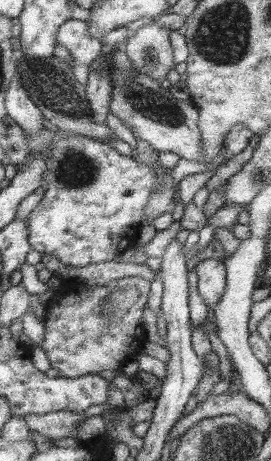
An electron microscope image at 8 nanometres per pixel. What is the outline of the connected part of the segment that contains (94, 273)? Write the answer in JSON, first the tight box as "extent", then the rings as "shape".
{"extent":[42,253,158,285],"shape":[[[42,253],[42,261],[44,269],[54,271],[54,275],[60,275],[62,281],[64,279],[76,279],[82,285],[108,285],[110,281],[122,279],[126,275],[132,277],[142,277],[148,281],[156,281],[158,273],[152,271],[146,265],[134,265],[134,263],[114,263],[114,261],[104,261],[104,263],[96,263],[90,267],[66,267],[60,259]]]}

